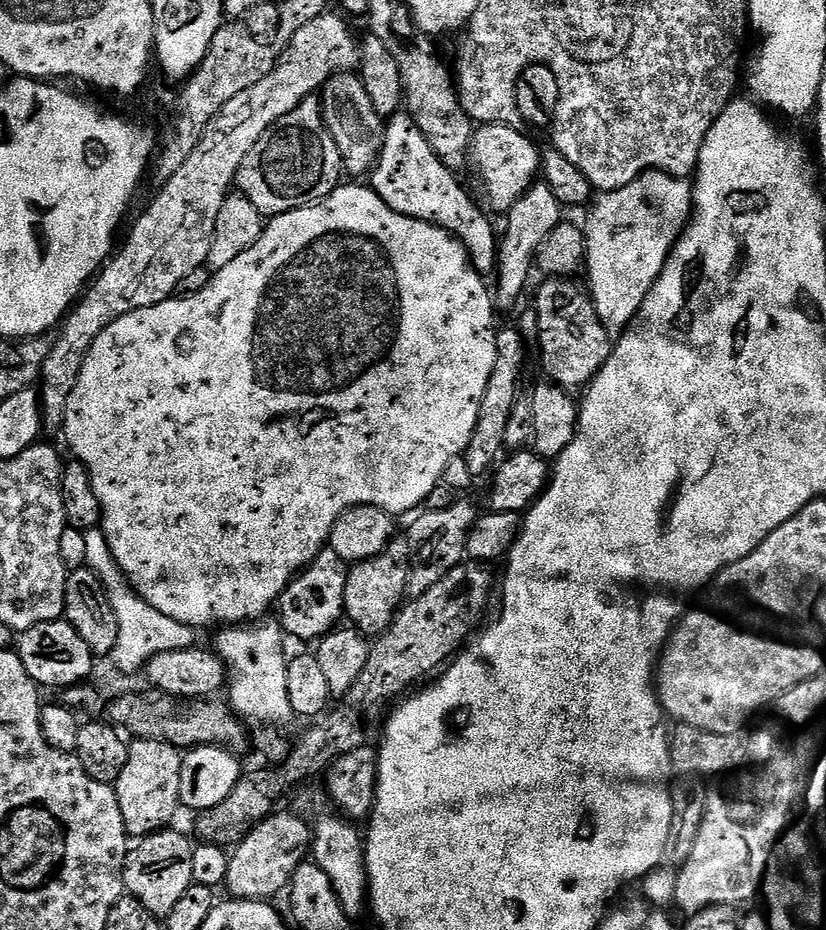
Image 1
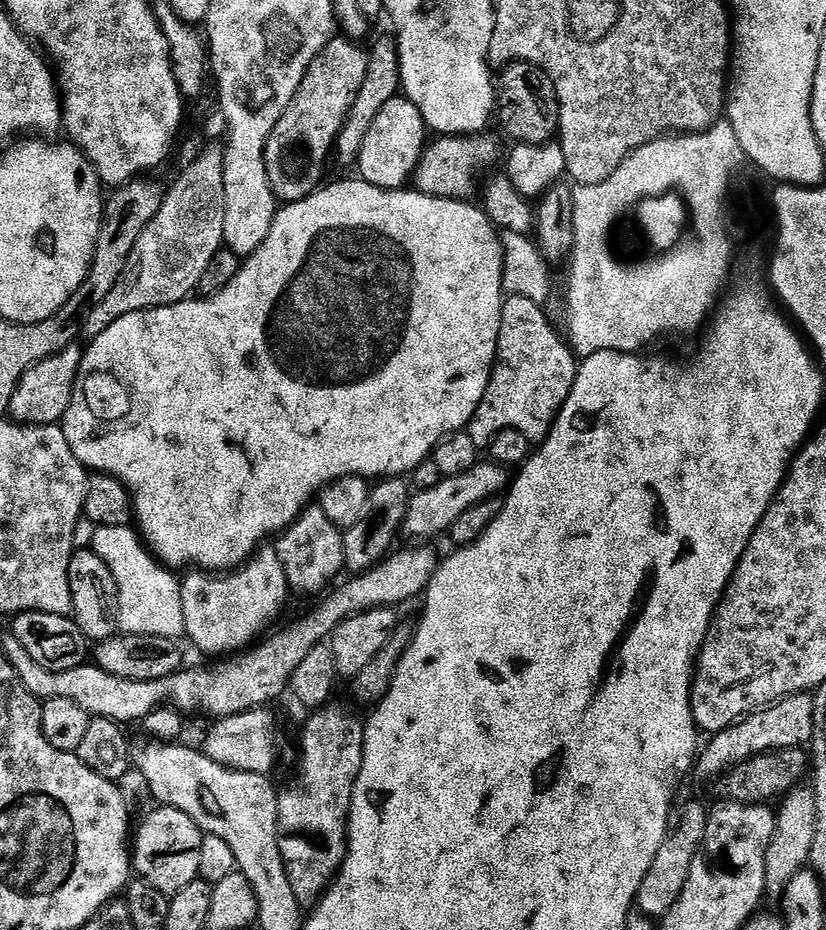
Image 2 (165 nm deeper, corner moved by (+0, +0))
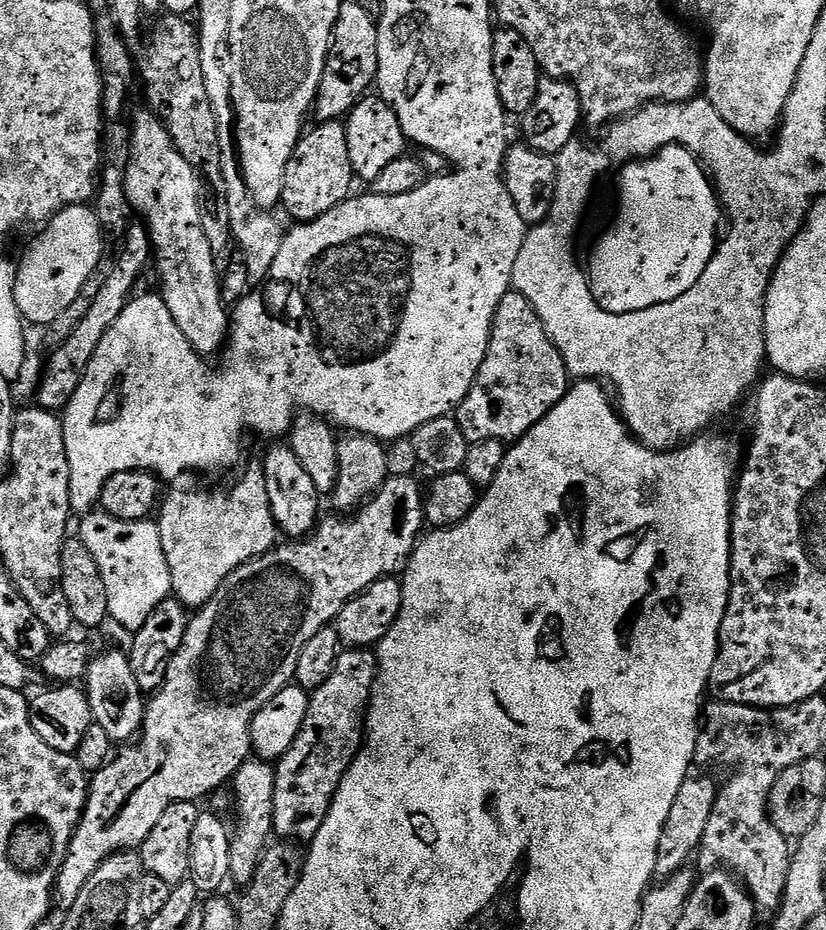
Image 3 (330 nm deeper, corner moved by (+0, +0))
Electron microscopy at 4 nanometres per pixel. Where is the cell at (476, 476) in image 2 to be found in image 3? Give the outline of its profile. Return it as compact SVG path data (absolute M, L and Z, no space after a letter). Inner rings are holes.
M411 475L392 476L371 500L353 515L356 516L353 520L343 520L340 517L343 515L332 514L336 516L330 517L329 520L328 517L321 519L316 526L316 531L311 536L295 542L281 543L275 550L258 557L256 560L252 560L249 564L242 565L226 580L218 594L189 619L188 629L185 632L185 637L182 639L181 648L173 654L172 661L169 662L168 674L163 687L159 691L151 693L150 699L147 701L144 710L144 727L135 743L128 746L133 746L133 748L128 748L125 752L117 751L113 755L111 762L101 772L95 773L91 777L84 814L80 819L79 827L76 828L72 845L68 848L66 862L60 868L60 877L56 880L54 896L58 901L59 907L61 904L61 909L67 910L74 906L82 886L86 886L86 882L92 877L94 872L116 852L139 849L140 843L146 838L146 834L150 834L150 830L154 830L155 824L158 823L158 818L162 818L162 814L166 814L166 810L170 805L186 802L187 800L200 802L203 796L210 795L215 788L222 787L227 780L229 783L235 777L236 772L253 755L252 723L258 714L258 710L266 707L287 684L295 681L296 671L298 670L298 658L302 658L302 650L306 650L306 642L310 642L310 638L314 638L314 634L318 634L318 630L329 627L335 621L336 616L346 602L350 602L355 596L365 592L374 582L395 577L397 574L403 573L404 569L408 567L408 560L413 552L416 551L416 546L420 543L422 533L426 528L424 497L425 493L422 491L422 484L420 488L416 478L413 478Z

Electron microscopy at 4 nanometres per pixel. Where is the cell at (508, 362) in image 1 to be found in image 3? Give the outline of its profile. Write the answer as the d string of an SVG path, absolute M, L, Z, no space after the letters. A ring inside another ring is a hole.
M510 290L494 314L488 353L474 386L456 409L454 418L469 445L483 440L515 442L562 402L569 387L566 362L548 337L534 306L520 292Z

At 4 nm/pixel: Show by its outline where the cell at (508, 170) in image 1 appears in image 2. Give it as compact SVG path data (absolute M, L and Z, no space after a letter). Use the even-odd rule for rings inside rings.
M489 134L474 136L440 136L429 143L424 149L422 158L416 167L414 177L415 191L427 196L437 196L443 200L473 199L478 192L476 179L500 156L500 144Z

